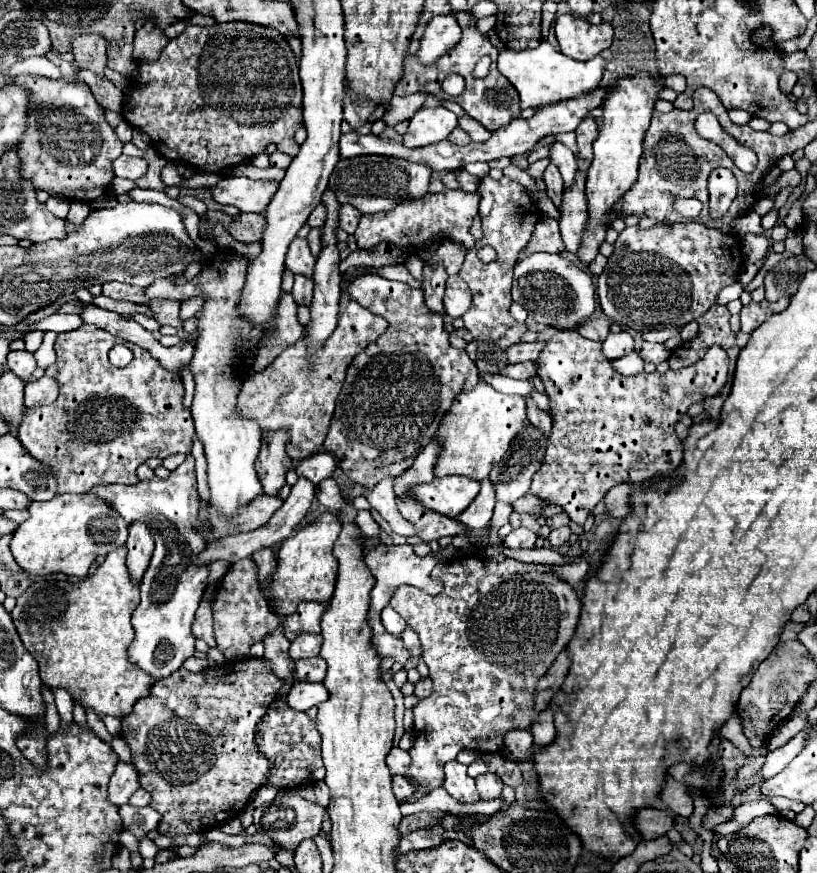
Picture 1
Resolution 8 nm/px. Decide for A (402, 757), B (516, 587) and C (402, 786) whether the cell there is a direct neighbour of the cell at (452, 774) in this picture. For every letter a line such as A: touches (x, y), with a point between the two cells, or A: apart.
A: apart
B: touches (443, 770)
C: apart

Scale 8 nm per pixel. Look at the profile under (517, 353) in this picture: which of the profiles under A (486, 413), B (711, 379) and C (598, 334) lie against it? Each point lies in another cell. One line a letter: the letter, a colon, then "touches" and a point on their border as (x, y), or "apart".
A: apart
B: touches (542, 351)
C: apart

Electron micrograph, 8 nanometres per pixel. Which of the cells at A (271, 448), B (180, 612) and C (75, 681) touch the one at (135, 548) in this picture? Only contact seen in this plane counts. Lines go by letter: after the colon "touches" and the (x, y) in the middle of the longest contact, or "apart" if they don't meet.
A: apart
B: touches (153, 541)
C: touches (126, 568)

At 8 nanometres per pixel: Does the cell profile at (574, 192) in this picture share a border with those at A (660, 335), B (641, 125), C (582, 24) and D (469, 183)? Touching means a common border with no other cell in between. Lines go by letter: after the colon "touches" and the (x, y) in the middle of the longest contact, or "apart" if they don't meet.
A: apart
B: touches (586, 212)
C: apart
D: apart

